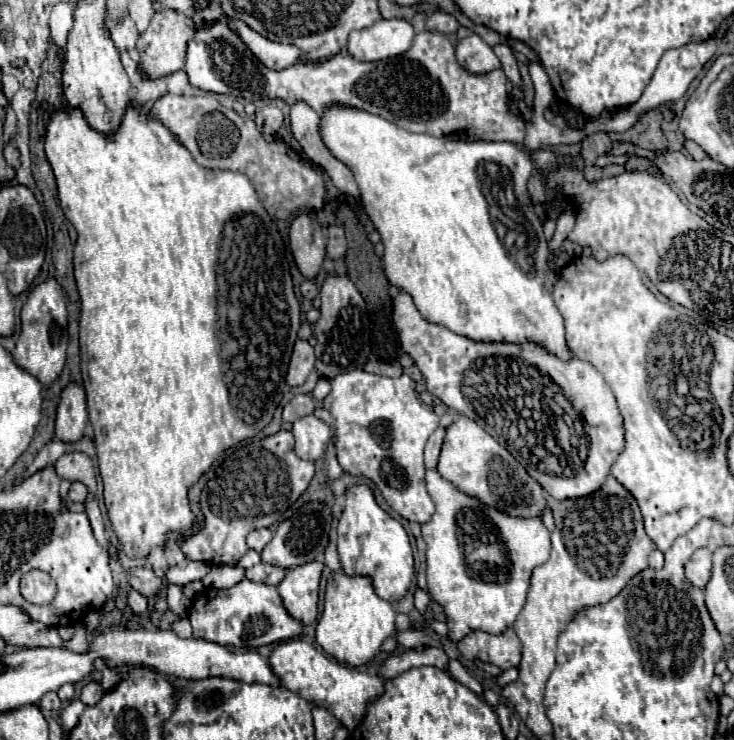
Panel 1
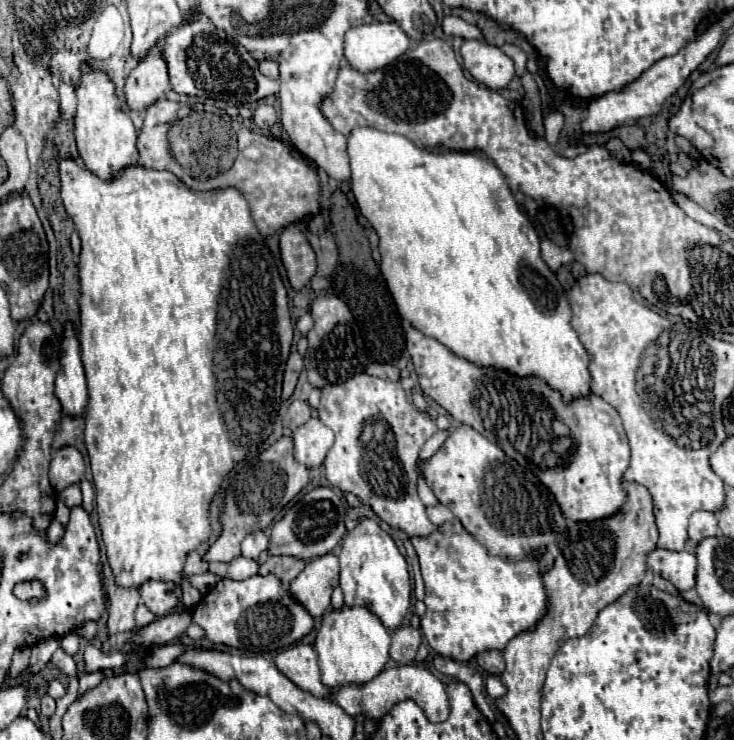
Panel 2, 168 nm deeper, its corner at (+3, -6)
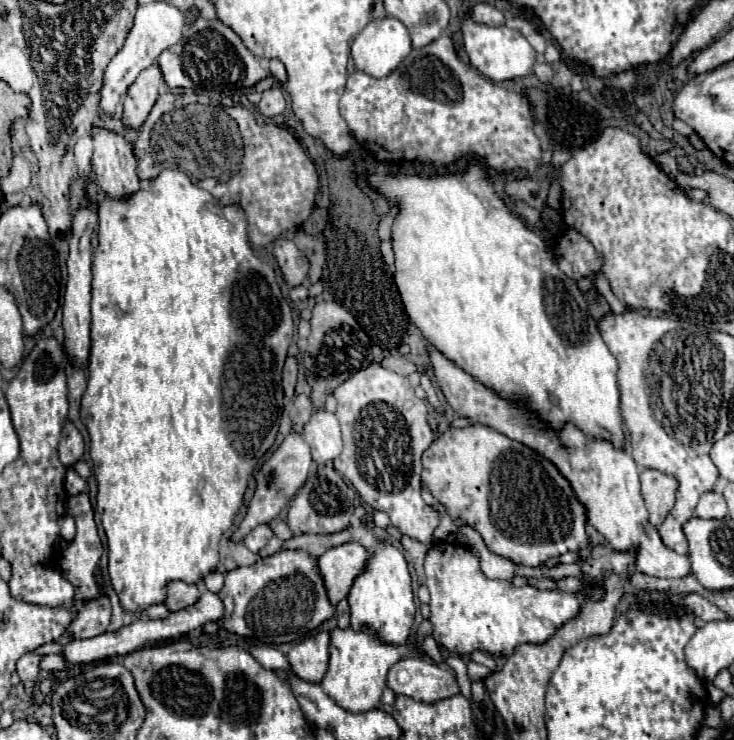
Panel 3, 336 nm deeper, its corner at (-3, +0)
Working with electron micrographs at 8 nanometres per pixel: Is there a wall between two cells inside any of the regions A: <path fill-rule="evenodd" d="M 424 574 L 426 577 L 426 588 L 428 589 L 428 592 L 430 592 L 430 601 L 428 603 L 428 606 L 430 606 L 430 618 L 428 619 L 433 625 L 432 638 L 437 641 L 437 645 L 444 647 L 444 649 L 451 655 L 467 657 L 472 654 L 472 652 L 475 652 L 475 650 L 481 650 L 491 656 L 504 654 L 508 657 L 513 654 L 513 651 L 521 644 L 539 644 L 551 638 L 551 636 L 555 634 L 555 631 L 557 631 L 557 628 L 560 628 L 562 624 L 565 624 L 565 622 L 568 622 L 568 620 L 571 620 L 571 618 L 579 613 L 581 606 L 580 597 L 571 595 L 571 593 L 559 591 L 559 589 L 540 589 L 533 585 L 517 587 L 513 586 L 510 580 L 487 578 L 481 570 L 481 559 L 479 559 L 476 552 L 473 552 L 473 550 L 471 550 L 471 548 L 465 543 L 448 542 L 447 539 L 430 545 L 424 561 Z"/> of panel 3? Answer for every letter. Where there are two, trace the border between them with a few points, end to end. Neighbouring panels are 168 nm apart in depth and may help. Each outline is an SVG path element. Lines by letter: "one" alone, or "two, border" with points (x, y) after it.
A: one

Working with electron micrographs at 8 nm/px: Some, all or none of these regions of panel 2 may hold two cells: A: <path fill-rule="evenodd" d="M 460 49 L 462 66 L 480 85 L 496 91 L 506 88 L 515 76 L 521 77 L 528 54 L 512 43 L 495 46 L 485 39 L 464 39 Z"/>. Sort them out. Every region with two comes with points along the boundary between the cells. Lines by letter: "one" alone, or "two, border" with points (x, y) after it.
A: two, border (499, 47), (512, 60), (516, 75)

